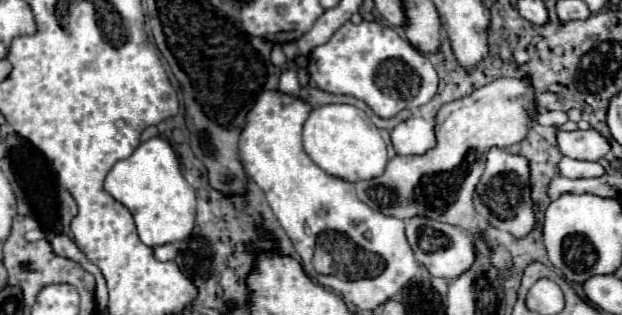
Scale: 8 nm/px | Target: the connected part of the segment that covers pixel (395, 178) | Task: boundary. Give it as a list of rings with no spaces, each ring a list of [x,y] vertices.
[[[530,76],[496,78],[494,82],[476,90],[472,96],[448,102],[440,108],[436,116],[436,148],[428,150],[424,156],[394,156],[382,176],[358,182],[356,194],[372,210],[386,216],[400,220],[426,216],[458,226],[472,236],[482,236],[482,242],[490,248],[490,260],[494,260],[494,268],[498,268],[504,278],[512,268],[512,256],[488,232],[478,232],[482,226],[472,208],[472,194],[484,172],[486,154],[492,146],[506,148],[524,140],[532,122],[554,126],[564,124],[566,120],[566,114],[548,112],[536,104]]]

